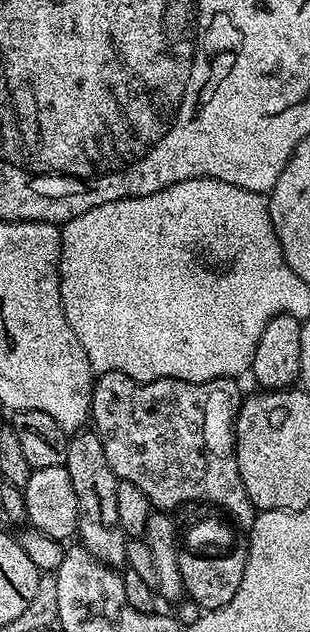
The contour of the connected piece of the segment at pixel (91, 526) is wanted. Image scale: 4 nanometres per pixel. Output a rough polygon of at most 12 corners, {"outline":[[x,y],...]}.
{"outline":[[96,431],[70,435],[76,535],[105,567],[124,569],[118,479]]}

